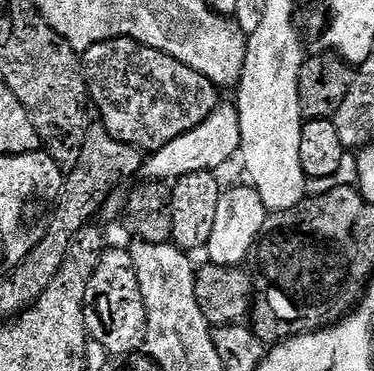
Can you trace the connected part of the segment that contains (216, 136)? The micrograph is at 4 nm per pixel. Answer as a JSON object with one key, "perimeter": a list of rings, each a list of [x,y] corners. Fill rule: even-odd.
{"perimeter":[[[220,104],[202,124],[178,136],[157,152],[147,155],[138,174],[143,181],[169,183],[191,175],[192,172],[216,172],[228,163],[233,155],[235,157],[240,152],[241,143],[237,107],[232,104]]]}

